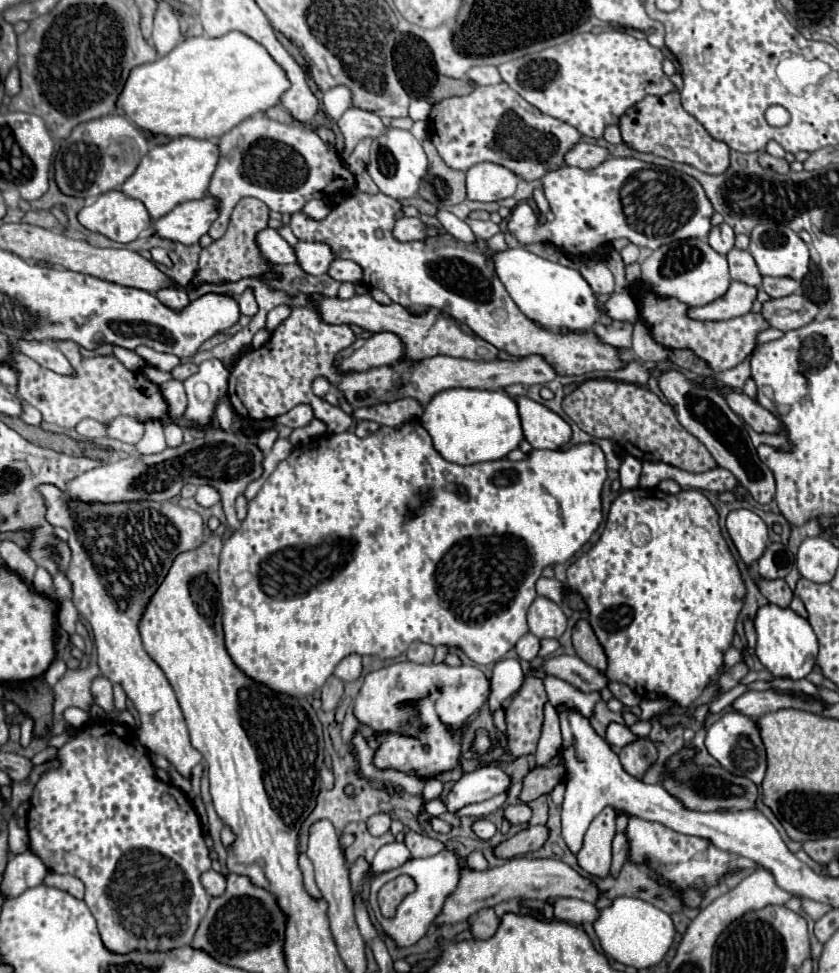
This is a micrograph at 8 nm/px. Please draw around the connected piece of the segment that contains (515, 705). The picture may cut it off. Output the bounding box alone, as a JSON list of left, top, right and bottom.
[505,676,547,756]

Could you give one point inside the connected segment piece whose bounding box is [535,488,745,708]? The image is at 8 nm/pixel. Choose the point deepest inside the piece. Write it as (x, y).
(665, 612)

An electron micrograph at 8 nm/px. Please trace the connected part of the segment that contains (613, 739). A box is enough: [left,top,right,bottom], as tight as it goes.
[605,722,637,746]

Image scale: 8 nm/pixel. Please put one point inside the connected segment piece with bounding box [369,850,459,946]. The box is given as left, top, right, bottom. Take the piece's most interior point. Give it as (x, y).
(436, 877)

